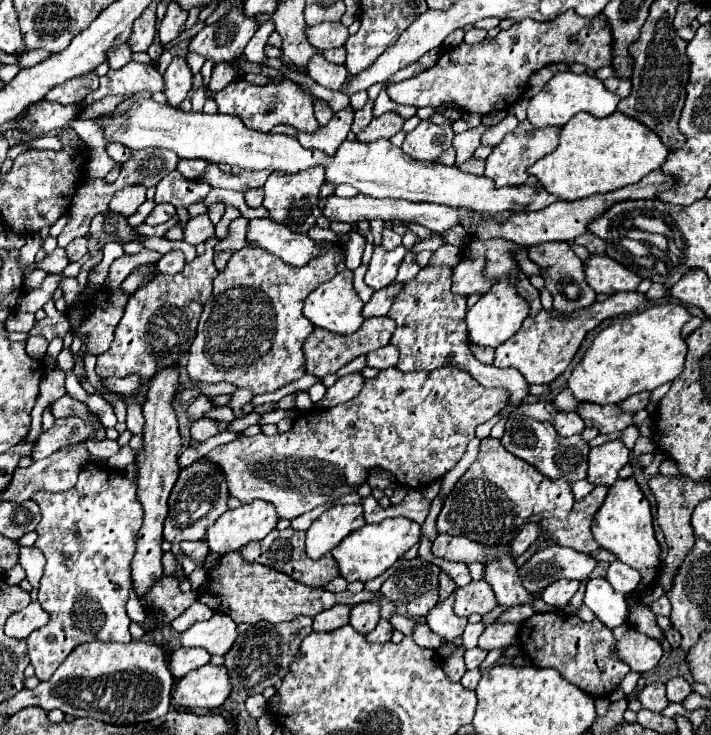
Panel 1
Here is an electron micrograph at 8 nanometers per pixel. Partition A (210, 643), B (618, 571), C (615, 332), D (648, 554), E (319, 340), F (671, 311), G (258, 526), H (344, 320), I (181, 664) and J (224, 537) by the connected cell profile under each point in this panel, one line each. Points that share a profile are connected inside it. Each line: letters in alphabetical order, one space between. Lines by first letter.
A
B
C F
D
E
G J
H
I

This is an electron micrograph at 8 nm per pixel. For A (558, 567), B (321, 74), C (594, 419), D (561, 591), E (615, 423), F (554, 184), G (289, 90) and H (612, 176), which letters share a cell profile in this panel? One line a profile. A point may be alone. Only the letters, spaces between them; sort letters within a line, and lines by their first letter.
A
B
C E
D
F H
G

